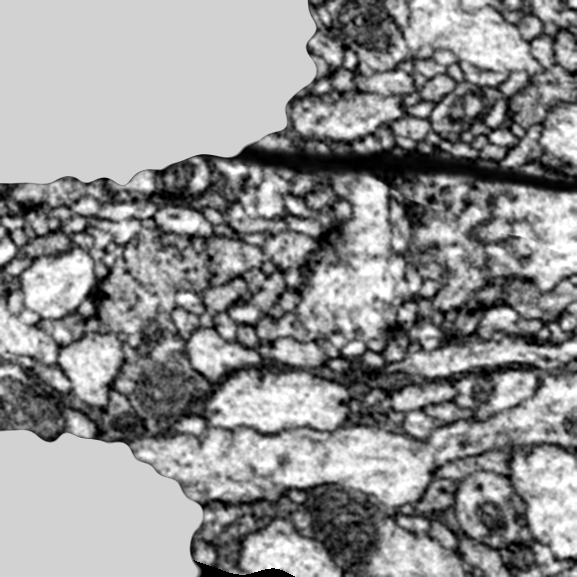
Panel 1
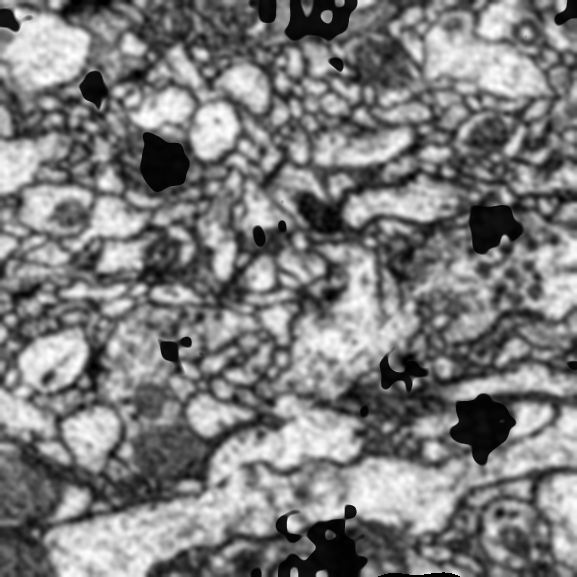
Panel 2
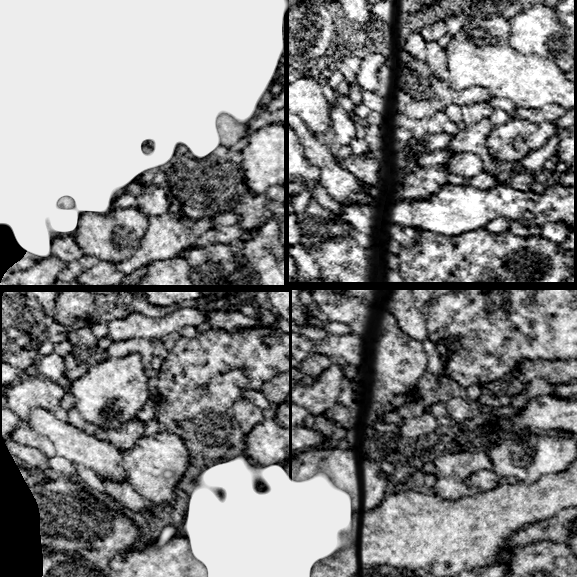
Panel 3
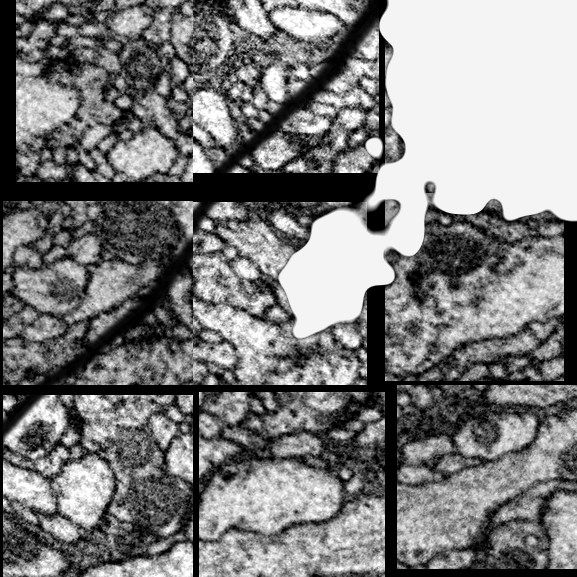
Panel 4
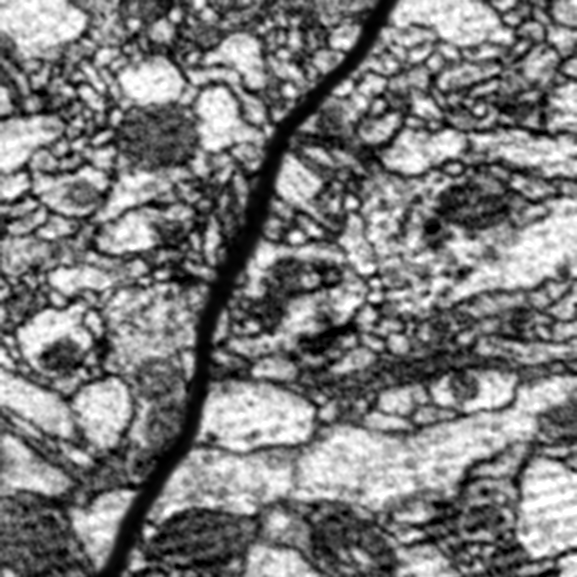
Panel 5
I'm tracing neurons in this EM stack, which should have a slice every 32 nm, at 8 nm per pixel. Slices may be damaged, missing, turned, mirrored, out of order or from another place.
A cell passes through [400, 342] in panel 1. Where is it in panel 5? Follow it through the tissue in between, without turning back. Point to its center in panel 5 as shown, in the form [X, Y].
[362, 358]

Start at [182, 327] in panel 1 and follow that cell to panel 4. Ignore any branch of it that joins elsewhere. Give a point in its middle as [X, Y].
[163, 430]

